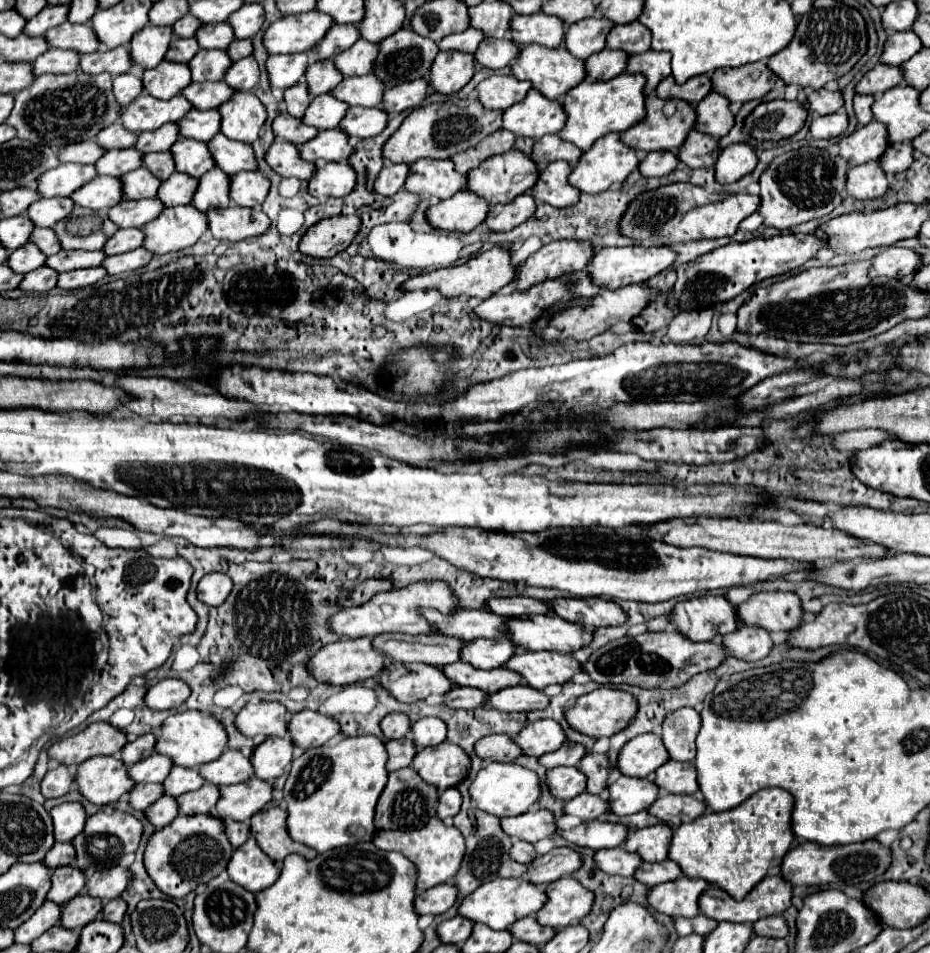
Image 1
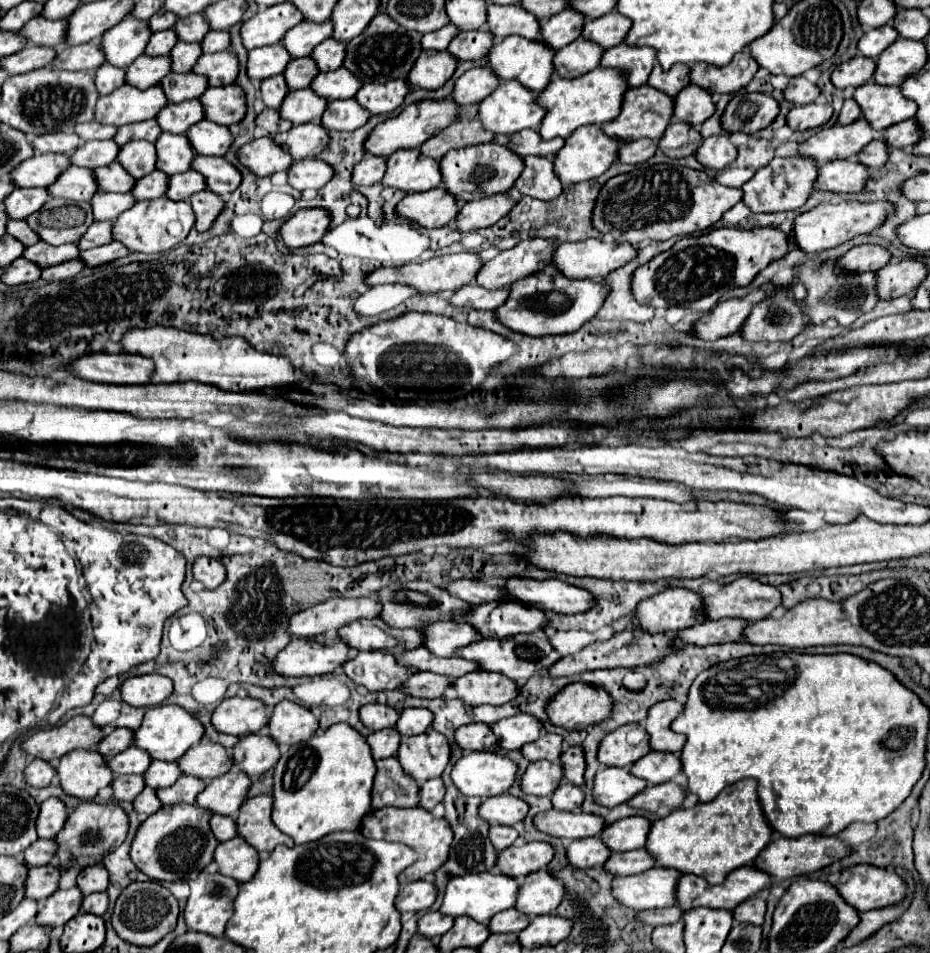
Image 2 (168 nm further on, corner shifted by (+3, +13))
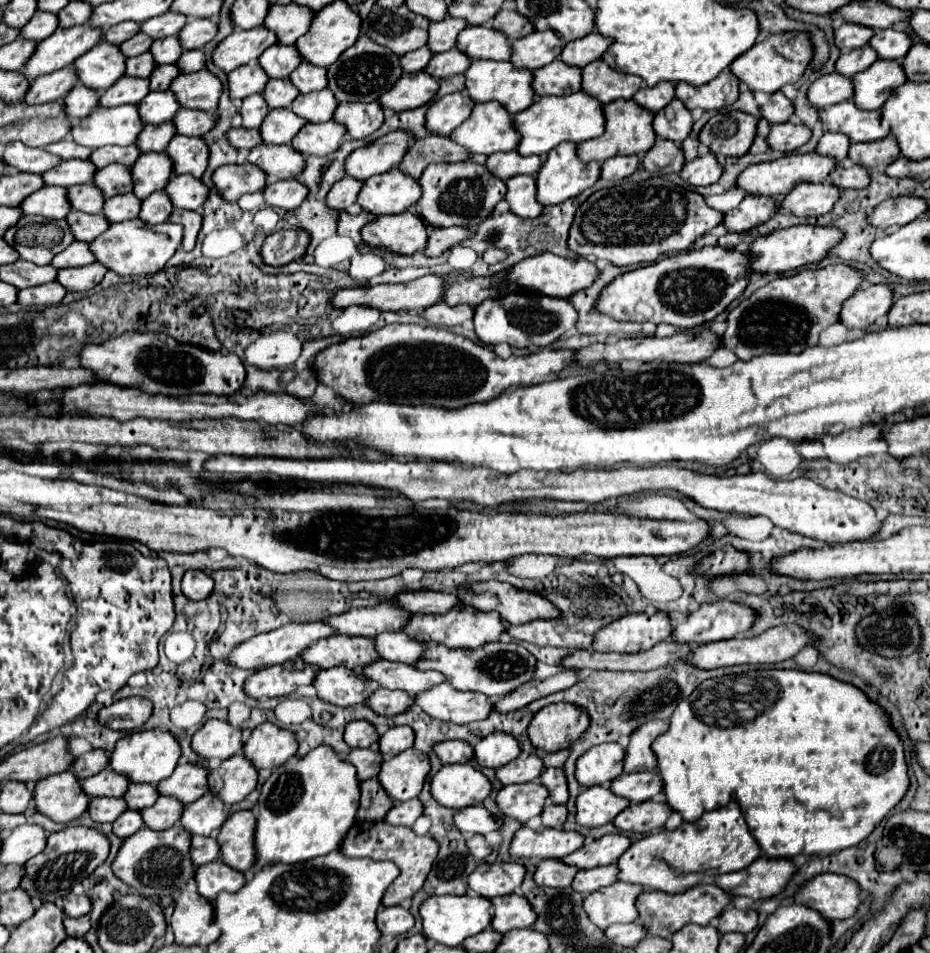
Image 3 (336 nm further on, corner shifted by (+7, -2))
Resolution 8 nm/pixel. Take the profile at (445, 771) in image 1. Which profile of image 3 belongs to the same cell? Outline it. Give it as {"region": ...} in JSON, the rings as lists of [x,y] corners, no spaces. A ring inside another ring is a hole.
{"region":[[[410,747],[392,759],[384,759],[378,781],[390,799],[408,801],[422,791],[428,771],[428,755]]]}

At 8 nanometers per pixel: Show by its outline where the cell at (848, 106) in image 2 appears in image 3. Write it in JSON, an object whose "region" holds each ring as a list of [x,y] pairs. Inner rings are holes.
{"region":[[[824,133],[818,141],[816,153],[832,157],[836,161],[836,167],[842,167],[842,161],[848,155],[848,137],[842,133]]]}

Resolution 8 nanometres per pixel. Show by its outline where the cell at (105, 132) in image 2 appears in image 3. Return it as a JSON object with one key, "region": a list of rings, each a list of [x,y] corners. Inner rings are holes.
{"region":[[[64,139],[64,141],[58,141],[58,143],[50,143],[46,147],[46,151],[52,153],[52,155],[58,155],[62,161],[68,161],[68,159],[88,159],[88,155],[92,153],[92,149],[80,147],[72,139]]]}

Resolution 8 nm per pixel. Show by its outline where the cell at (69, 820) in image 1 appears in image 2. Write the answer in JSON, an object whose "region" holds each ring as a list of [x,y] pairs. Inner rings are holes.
{"region":[[[48,798],[40,804],[36,830],[40,838],[54,838],[68,820],[68,806],[60,798]]]}

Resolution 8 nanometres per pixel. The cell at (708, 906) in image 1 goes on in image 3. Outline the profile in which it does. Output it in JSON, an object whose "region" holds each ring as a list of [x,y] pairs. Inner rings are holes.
{"region":[[[694,885],[688,891],[680,893],[680,895],[668,895],[662,891],[644,891],[640,895],[640,899],[636,899],[636,909],[638,909],[638,923],[642,927],[646,927],[648,935],[656,935],[656,937],[670,937],[672,933],[676,933],[680,927],[684,927],[686,923],[696,923],[696,925],[708,925],[712,923],[722,911],[724,907],[732,901],[732,897],[722,891],[716,885]]]}

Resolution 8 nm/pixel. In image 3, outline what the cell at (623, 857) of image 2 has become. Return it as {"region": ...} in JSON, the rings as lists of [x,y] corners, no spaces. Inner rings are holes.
{"region":[[[608,865],[608,867],[596,867],[596,869],[580,869],[574,879],[572,879],[572,889],[574,891],[582,891],[582,895],[588,895],[600,887],[606,887],[610,883],[616,881],[616,867]]]}

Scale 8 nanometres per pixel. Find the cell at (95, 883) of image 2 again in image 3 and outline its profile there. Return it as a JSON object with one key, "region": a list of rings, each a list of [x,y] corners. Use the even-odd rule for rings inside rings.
{"region":[[[68,895],[64,899],[64,915],[66,917],[82,917],[88,915],[92,909],[92,903],[86,895]]]}

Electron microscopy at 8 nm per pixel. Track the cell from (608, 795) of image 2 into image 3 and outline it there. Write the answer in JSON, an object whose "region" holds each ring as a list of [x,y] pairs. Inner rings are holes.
{"region":[[[588,787],[576,799],[576,823],[590,829],[612,823],[614,817],[628,805],[630,803],[626,799],[616,797],[608,787]]]}

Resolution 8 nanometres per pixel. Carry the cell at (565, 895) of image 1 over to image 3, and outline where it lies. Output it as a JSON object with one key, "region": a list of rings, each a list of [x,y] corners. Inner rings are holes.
{"region":[[[512,893],[504,897],[492,897],[492,929],[498,933],[506,933],[512,929],[522,929],[522,927],[532,927],[536,921],[536,913],[532,911],[530,903],[522,893]]]}

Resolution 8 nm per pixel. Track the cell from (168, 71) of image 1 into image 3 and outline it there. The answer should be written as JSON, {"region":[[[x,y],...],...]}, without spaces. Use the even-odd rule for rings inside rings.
{"region":[[[120,77],[110,89],[106,89],[100,97],[98,107],[116,107],[116,105],[128,105],[128,103],[140,103],[148,95],[148,79],[136,79],[136,77]]]}

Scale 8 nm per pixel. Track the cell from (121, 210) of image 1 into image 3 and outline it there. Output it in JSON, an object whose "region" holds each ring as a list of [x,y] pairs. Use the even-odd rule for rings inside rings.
{"region":[[[72,211],[66,217],[66,221],[68,221],[68,227],[70,227],[74,239],[86,241],[86,243],[92,243],[110,225],[108,219],[104,219],[104,215],[88,215],[82,211]]]}

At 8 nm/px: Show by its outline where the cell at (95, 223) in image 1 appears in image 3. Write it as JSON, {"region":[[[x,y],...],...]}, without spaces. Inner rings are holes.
{"region":[[[22,217],[16,227],[4,233],[8,241],[20,255],[20,259],[32,261],[36,265],[48,265],[56,253],[66,249],[74,237],[68,229],[66,219],[50,221],[44,217]]]}

